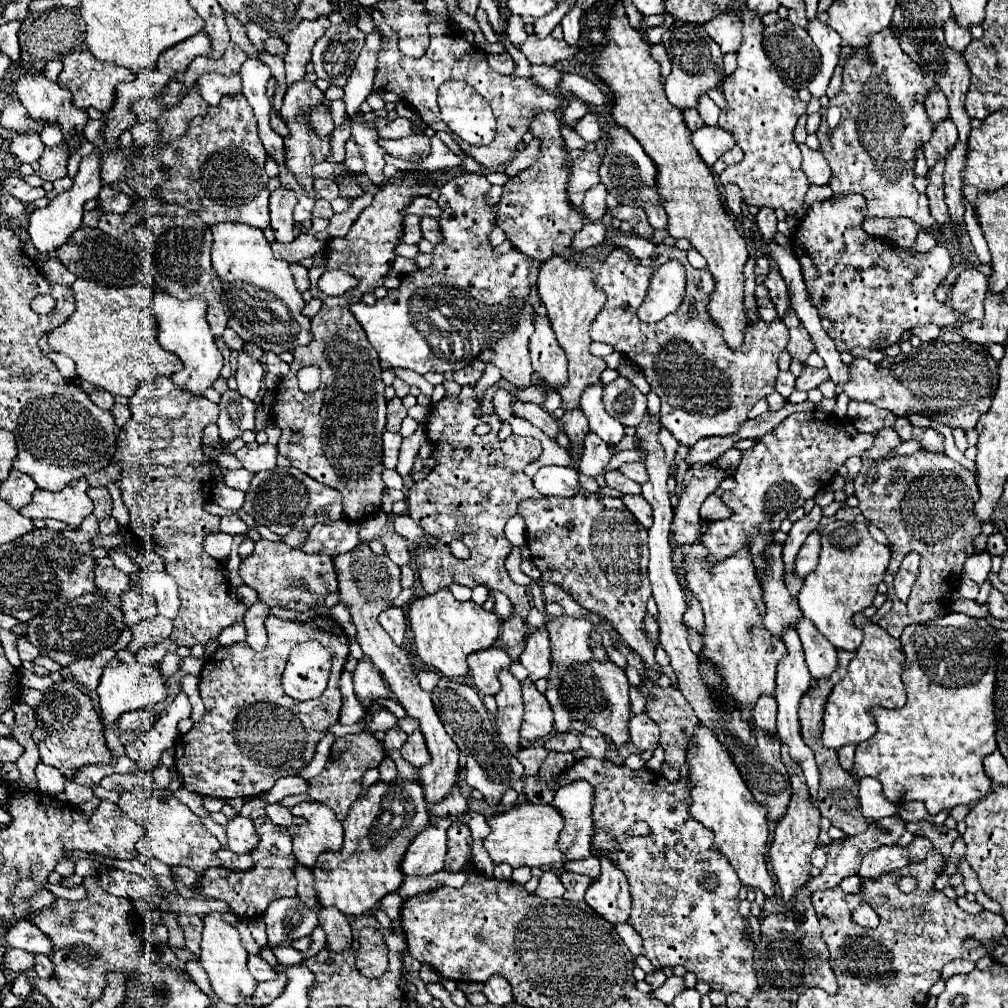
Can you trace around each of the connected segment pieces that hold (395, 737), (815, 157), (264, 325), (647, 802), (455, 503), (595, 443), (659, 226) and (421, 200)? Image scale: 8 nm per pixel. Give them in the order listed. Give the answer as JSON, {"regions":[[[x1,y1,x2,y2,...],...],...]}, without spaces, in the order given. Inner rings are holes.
{"regions":[[[396,728,396,730,388,730,386,732,386,738,384,738,382,744,384,744,386,750,394,750,394,748,400,748,406,738,408,738,408,734,402,732,400,728]],[[798,144,802,152,802,168,812,184,824,186,830,180,830,168,820,152,812,152,806,144]],[[220,222,210,228,214,234,214,244,212,244,212,266,216,274,222,280,224,294,222,294,222,304,224,312,228,316,228,326,244,340,244,342,254,342,258,344,264,352,272,350,276,354,280,352,292,352,296,346,306,346,312,342,310,334,310,320,302,316,304,300,300,292,294,286,294,278,290,272,288,262,276,260,272,256,272,248,268,240,264,238,262,230,256,230,254,226,244,226,238,222]],[[584,758,576,760,566,772,562,772,554,784,548,784,548,790,558,790,558,786,566,786,568,782,586,780,592,788,596,788,596,798,592,804,592,820,594,820,594,834,592,834,592,852,594,856,608,854,612,862,628,874,630,884,630,898,632,898,632,914,628,924,644,938,644,956,656,966,676,966,682,964,686,970,696,972,698,980,710,984,712,990,720,990,728,994,740,994,750,998,758,988,758,974,754,970,754,942,748,940,746,918,738,912,738,890,740,880,726,858,716,850,712,830,704,824,696,822,688,816,688,808,692,804,690,790,692,780,688,776,680,776,678,782,668,782,664,776,652,770,630,770,626,766,616,766,608,760],[634,822,648,822,652,828,650,836,626,836,626,826],[716,876,718,886,714,890,702,888,702,878]],[[462,386,460,394,456,394,456,396,446,394,440,402,430,404,426,430,428,430,428,440,432,444,430,456,436,458,436,466,430,470,430,474,424,480,416,482,410,488,410,492,408,492,408,514,426,534,434,536,438,540,438,544,416,548,416,558,414,558,416,560,416,572,418,572,420,582,428,594,438,592,440,588,448,588,452,582,468,586,468,588,484,584,488,590,498,590,510,598,510,602,514,604,514,612,520,614,522,620,526,622,528,610,530,610,530,598,528,598,526,586,516,584,508,576,508,570,504,566,504,562,512,550,512,544,504,536,504,526,516,514,518,504,524,498,542,498,538,494,538,490,534,488,532,478,528,478,524,474,524,468,540,456,542,444,536,438,530,438,530,436,526,438,526,436,516,436,516,434,510,434,506,440,500,440,498,432,500,432,502,420,496,414,478,416,476,410,478,410,480,402,482,402,482,394,478,396,474,386],[482,422,492,426,492,432,488,436,476,436,476,432,474,432,474,428],[452,540,462,540,470,548,472,556,468,560,454,558,450,552]],[[590,430,588,436,586,436,586,440,584,440,584,452,582,452,582,460,580,460,580,472,586,474,586,476,598,478,602,472,606,472,606,466,608,466,610,458,612,458,612,454,608,452,608,444,602,442]],[[648,204,648,206,642,208,642,210,646,212,648,222,650,222,650,226,652,226,654,230,666,230,668,216,666,216,666,212,664,212,662,206,652,206,652,204]],[[418,196,412,200,412,204,404,210,404,214,418,214,418,216,432,216,440,218,440,206,428,198,428,196]]]}

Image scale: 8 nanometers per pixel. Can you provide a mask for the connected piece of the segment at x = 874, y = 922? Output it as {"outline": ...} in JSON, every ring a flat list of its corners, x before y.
{"outline":[[860,902,856,906,856,914,852,916,852,920,864,928,876,928,878,926,878,914,872,910,872,906,868,902]]}

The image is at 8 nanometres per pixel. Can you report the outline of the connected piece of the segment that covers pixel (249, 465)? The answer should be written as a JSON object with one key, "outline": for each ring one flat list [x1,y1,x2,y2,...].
{"outline":[[260,444,256,450,252,448,240,448,236,452,236,458,242,462,242,466,250,472,262,472,262,470,270,470,276,468,276,456,278,450,272,444]]}

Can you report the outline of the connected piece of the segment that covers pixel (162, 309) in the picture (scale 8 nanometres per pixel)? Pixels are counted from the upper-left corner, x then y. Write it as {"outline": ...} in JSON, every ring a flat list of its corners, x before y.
{"outline":[[162,290,154,292,156,302,156,318,158,318,158,336,164,350,174,352,180,356,184,368,176,374,172,374,172,382,184,390,188,390,194,396,202,396,212,384,218,380,220,370,224,366,224,358,210,334,210,326,206,322,206,302,200,298,192,300,178,300,170,294,164,294]]}

